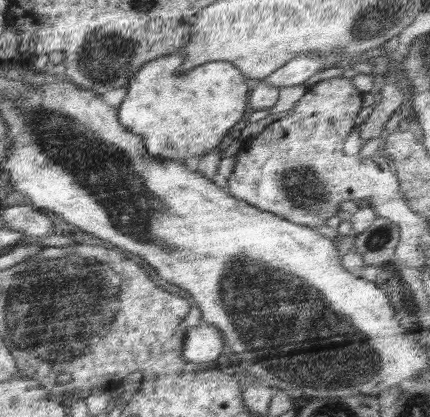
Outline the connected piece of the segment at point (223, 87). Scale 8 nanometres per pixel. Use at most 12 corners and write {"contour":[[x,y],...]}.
{"contour":[[180,48],[125,85],[123,127],[185,165],[243,119],[247,77],[229,62],[175,75]]}

